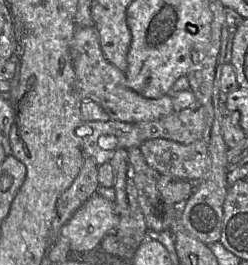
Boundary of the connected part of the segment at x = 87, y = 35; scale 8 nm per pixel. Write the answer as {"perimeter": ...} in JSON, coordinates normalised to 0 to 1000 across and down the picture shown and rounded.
{"perimeter":[[[375,98],[302,102],[282,162],[282,196],[302,268],[302,340],[331,381],[379,381],[435,430],[448,453],[560,464],[661,445],[706,423],[694,351],[637,374],[597,374],[508,321],[496,272],[419,211],[395,113]]]}

